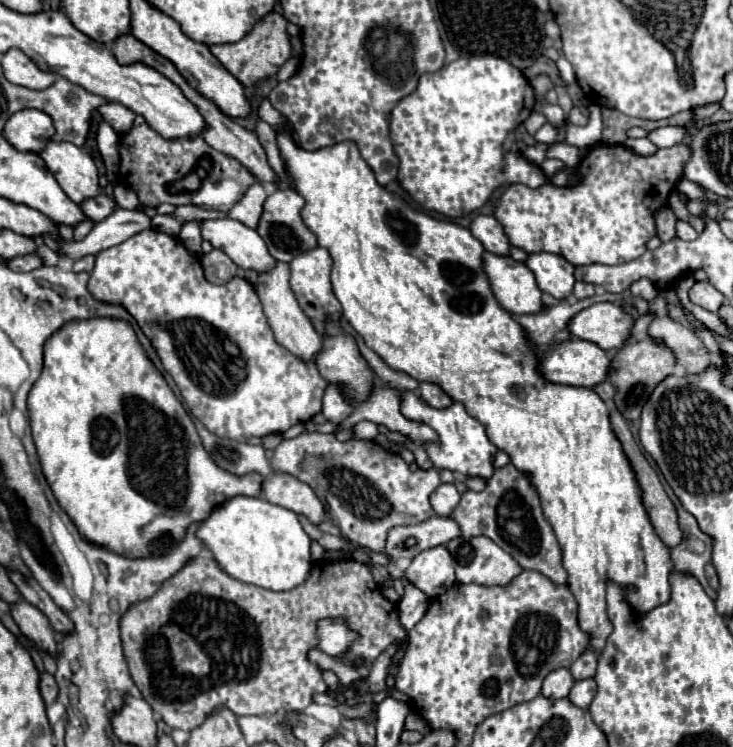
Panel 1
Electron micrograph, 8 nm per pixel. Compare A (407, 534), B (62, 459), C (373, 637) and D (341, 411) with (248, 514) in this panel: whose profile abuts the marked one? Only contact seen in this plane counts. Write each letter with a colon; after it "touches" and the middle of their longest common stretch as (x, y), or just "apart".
A: apart
B: touches (227, 500)
C: touches (255, 584)
D: apart

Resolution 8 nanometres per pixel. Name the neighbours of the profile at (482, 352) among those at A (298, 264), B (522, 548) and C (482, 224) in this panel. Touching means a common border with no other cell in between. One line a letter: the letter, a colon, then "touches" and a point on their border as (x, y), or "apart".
A: touches (330, 279)
B: touches (551, 527)
C: touches (477, 239)

